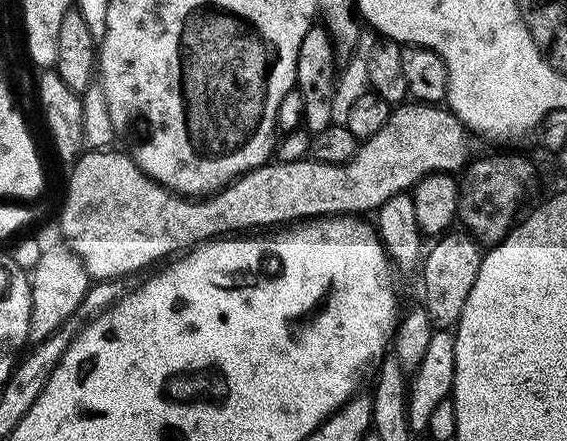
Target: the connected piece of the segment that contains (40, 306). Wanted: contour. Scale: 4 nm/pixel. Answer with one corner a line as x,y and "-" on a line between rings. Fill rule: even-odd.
68,247
61,249
46,248
39,263
31,271
33,302
31,303
31,323
29,341
36,343
47,339
57,329
62,329
66,321
76,314
79,303
87,295
91,278
79,258

